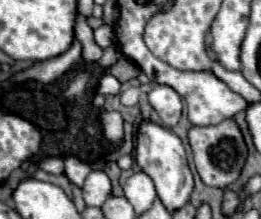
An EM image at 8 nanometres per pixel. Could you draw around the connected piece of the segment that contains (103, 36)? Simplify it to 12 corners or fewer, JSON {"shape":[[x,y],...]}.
{"shape":[[102,24],[94,30],[94,42],[100,48],[114,44],[114,28]]}

